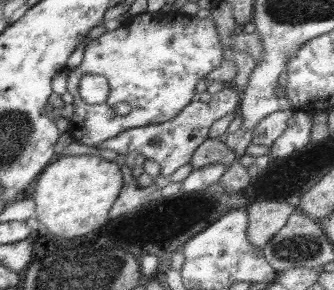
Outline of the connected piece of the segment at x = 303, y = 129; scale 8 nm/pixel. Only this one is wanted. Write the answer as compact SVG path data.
M294 110L293 113L294 125L287 127L283 134L273 141L267 151L268 161L285 157L309 143L313 113L303 110Z

